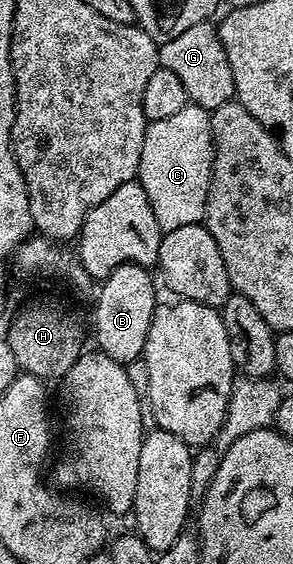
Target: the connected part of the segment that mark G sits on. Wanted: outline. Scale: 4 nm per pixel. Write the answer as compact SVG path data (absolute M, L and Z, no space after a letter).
M213 23L197 24L184 30L177 38L158 45L158 62L176 74L186 91L189 103L207 110L224 106L224 102L235 99L232 68L228 66L228 56L218 37L218 29Z

